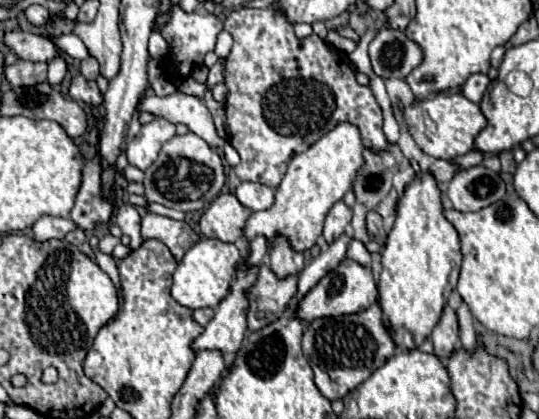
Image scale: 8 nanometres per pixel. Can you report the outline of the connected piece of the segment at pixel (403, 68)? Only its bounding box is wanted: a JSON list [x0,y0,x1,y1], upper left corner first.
[369,28,423,78]

